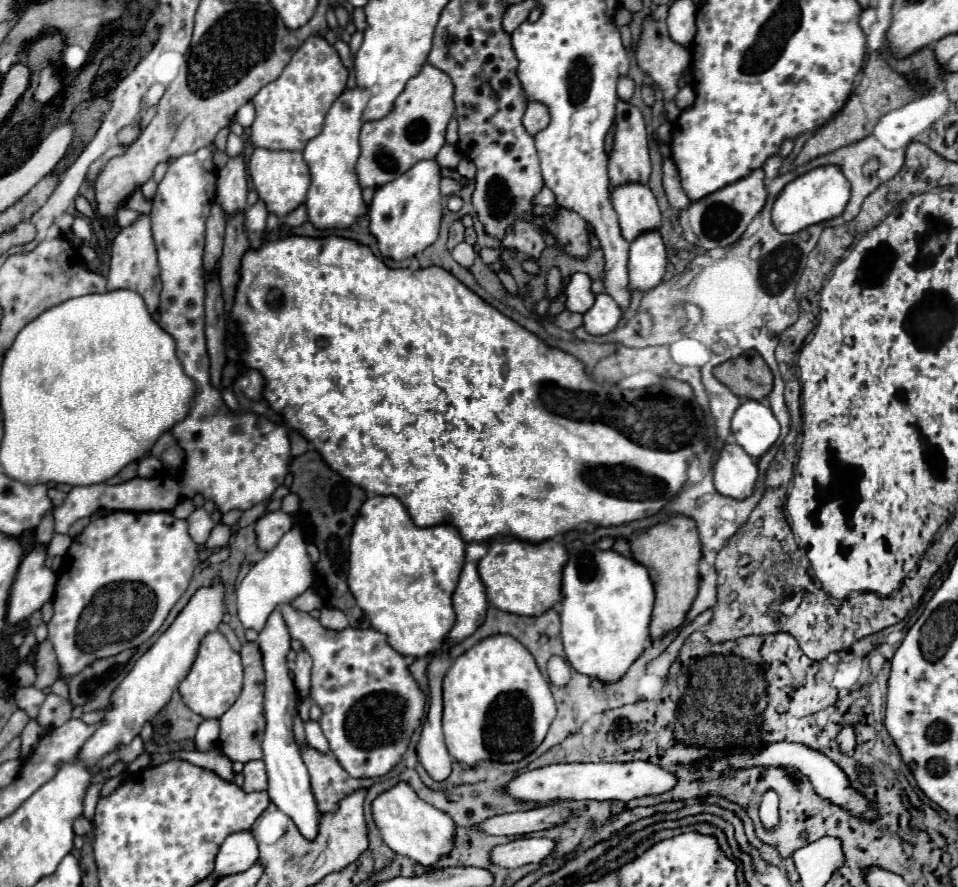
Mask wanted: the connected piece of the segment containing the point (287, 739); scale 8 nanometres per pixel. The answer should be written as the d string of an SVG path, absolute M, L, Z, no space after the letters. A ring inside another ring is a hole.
M274 610L264 626L264 630L258 636L258 644L264 658L264 670L266 670L266 692L264 692L264 716L266 716L266 732L264 732L264 764L268 774L268 796L270 800L288 814L304 838L314 840L318 834L318 808L314 794L310 790L310 778L308 770L302 762L300 748L294 738L292 730L292 718L296 712L296 690L294 682L290 680L290 668L286 662L286 654L290 650L290 632L284 624L284 618L280 610Z

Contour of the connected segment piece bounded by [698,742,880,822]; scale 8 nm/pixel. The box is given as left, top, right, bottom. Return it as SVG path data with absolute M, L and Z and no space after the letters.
M772 742L760 750L746 750L746 752L740 752L740 754L728 754L728 756L722 756L722 758L702 758L698 762L698 766L702 768L710 768L710 770L716 770L716 772L722 772L722 770L728 770L728 768L736 768L736 770L742 770L742 768L752 768L752 766L774 766L774 768L790 768L790 770L796 770L800 772L802 776L806 776L810 780L810 784L814 786L814 792L848 810L852 816L856 818L864 818L866 822L874 822L876 818L880 818L876 814L876 804L870 802L862 792L854 790L850 786L850 780L848 776L844 774L844 770L840 770L840 766L836 766L828 756L820 754L818 750L812 750L804 744L796 744L796 742Z

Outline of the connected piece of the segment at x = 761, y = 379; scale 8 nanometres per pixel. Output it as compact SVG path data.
M748 350L736 360L718 364L714 376L740 398L762 400L772 390L772 372L756 350Z

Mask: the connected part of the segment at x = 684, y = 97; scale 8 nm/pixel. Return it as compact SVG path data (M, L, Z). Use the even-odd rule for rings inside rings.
M682 86L682 88L678 90L678 94L676 94L674 102L676 102L676 106L678 106L680 110L688 108L688 106L694 102L694 90L692 90L690 86Z

